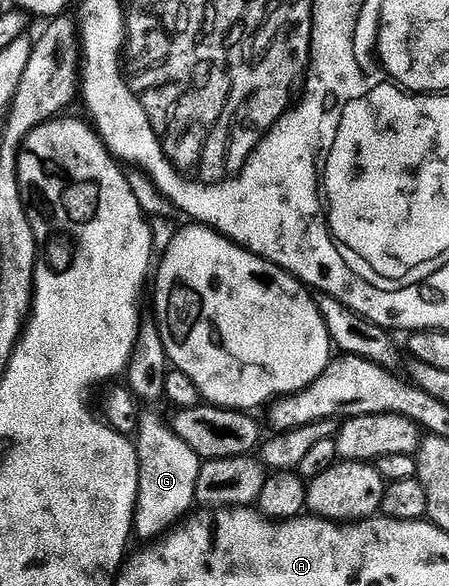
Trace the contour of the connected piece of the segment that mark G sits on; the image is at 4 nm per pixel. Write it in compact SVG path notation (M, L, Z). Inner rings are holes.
M154 321L142 323L140 336L127 371L128 389L145 405L141 411L140 426L137 429L135 445L140 464L139 492L134 514L134 533L153 542L164 537L171 529L182 523L196 505L196 486L203 460L173 431L170 423L163 420L155 408L165 399L166 376L169 361L161 330Z

